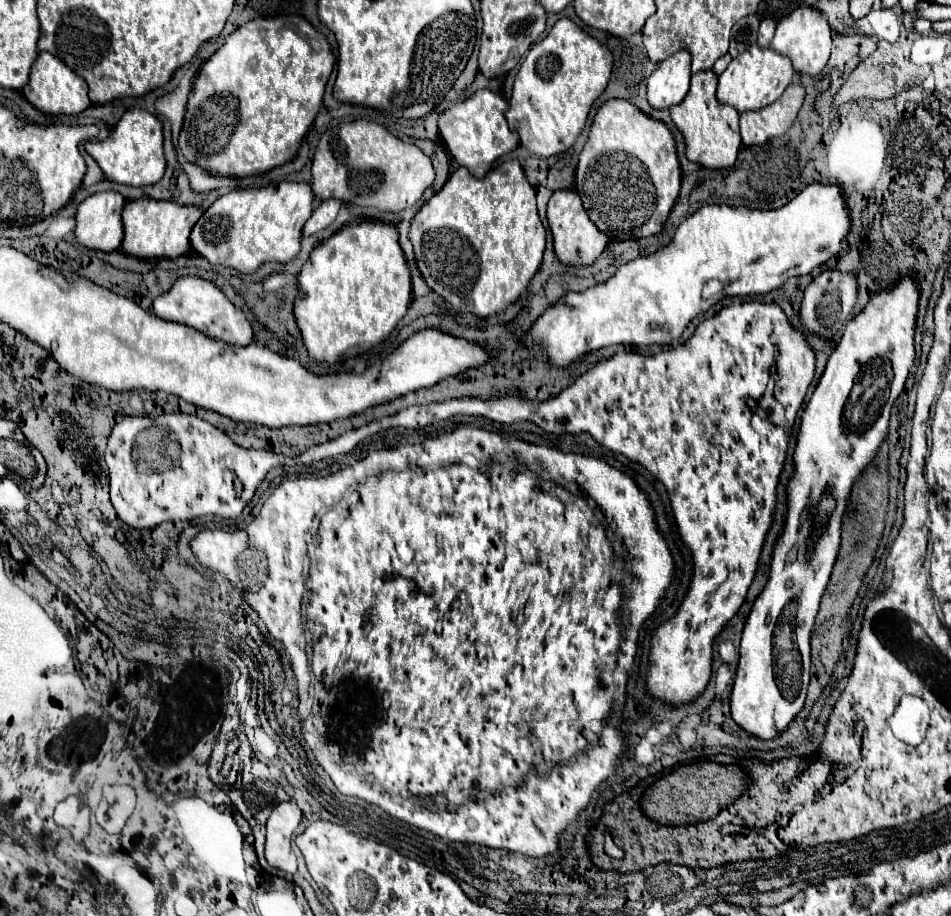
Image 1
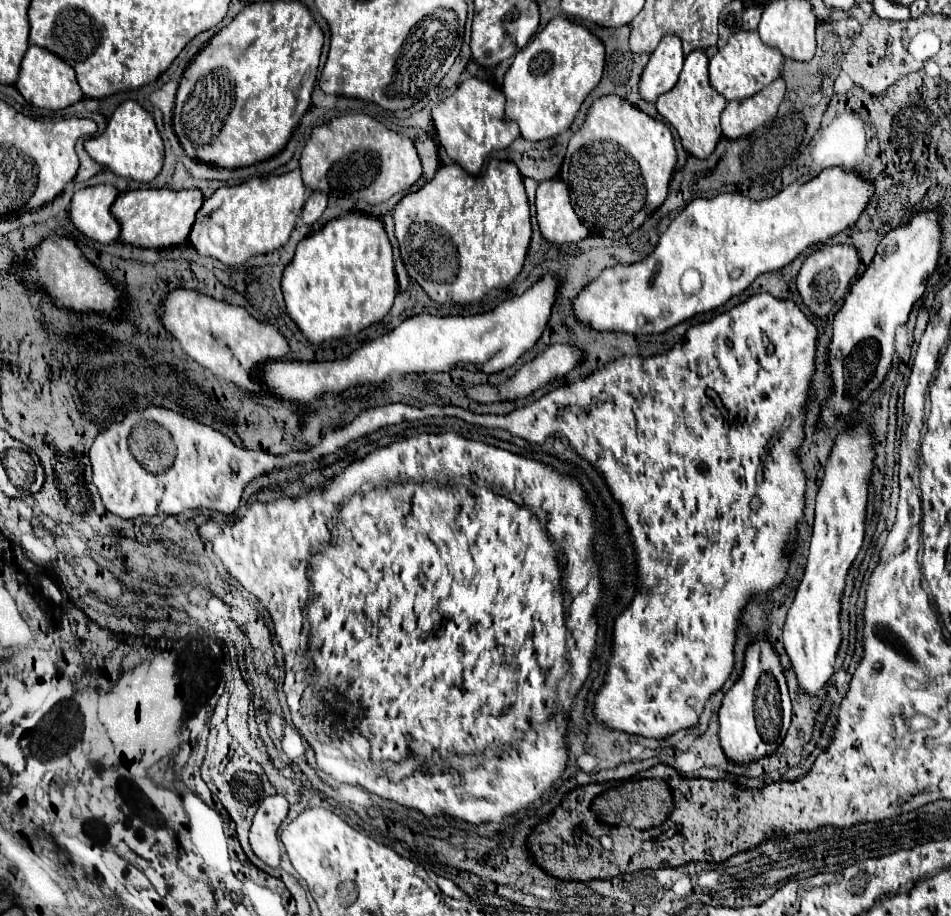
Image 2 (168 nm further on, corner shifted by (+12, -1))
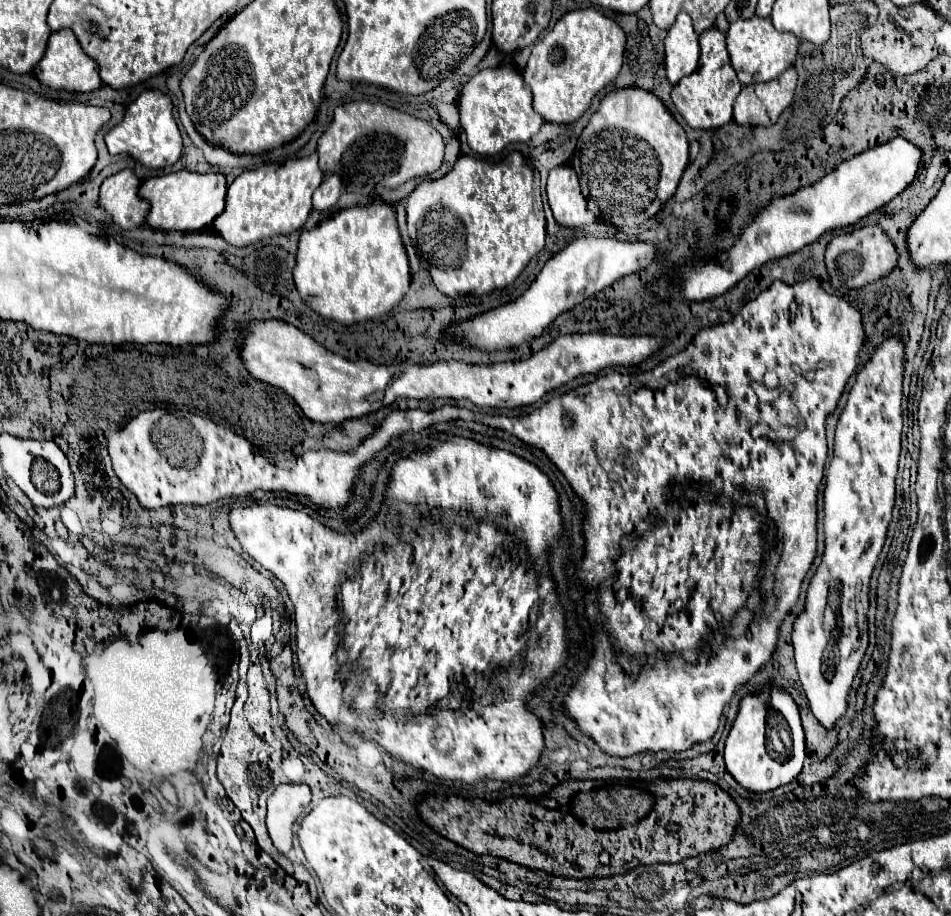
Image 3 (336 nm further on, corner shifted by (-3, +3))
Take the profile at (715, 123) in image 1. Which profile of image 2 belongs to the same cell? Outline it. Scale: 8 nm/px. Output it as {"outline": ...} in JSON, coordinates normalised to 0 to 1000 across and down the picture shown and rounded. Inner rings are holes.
{"outline":[[[727,57],[720,63],[714,90],[699,100],[695,107],[691,107],[691,122],[695,127],[699,127],[699,131],[710,138],[710,142],[714,144],[716,157],[720,162],[720,166],[725,166],[731,172],[743,172],[754,155],[760,151],[758,144],[758,122],[764,114],[764,109],[760,105],[756,105],[748,94],[746,94],[746,81],[743,81],[743,61],[741,57]]]}

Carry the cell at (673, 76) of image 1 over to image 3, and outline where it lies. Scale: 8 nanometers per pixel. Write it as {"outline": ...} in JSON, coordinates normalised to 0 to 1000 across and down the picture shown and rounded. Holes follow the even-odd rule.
{"outline":[[[715,13],[702,31],[700,39],[700,81],[705,92],[711,92],[715,85],[728,81],[734,74],[736,48],[734,37],[728,31],[728,20],[721,13]]]}

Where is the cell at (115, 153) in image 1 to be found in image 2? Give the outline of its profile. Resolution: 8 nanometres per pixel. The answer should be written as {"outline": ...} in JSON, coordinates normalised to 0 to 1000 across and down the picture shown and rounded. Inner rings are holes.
{"outline":[[[134,109],[121,118],[110,144],[106,148],[94,151],[89,155],[89,164],[100,177],[119,190],[144,199],[159,199],[171,179],[171,153],[163,140],[161,127],[140,109]]]}

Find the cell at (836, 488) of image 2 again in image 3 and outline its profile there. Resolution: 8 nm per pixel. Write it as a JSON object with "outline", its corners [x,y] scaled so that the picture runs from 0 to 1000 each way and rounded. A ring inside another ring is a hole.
{"outline":[[[938,367],[930,371],[915,393],[906,400],[900,408],[900,417],[892,430],[892,439],[887,450],[879,463],[877,476],[877,498],[871,509],[871,526],[866,535],[866,585],[869,585],[869,600],[864,614],[854,629],[848,664],[835,679],[833,703],[837,712],[837,727],[841,736],[841,747],[848,755],[850,771],[858,786],[869,795],[875,797],[877,790],[890,779],[890,760],[896,749],[896,742],[904,729],[909,712],[913,707],[913,644],[915,644],[915,629],[923,614],[925,600],[932,590],[934,572],[938,568],[940,555],[940,524],[944,513],[944,498],[946,498],[946,472],[948,472],[948,408],[951,408],[951,371],[948,367]],[[879,638],[883,642],[883,692],[879,710],[871,710],[871,694],[866,690],[866,664],[869,653],[873,648],[873,640]]]}

